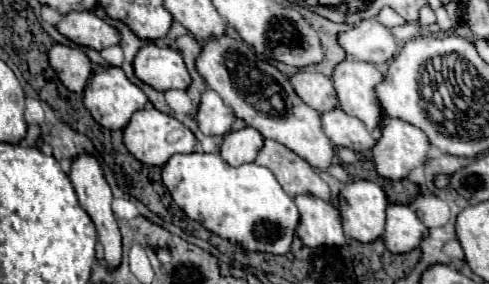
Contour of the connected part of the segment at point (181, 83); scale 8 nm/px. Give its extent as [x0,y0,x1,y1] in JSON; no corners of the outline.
[133,43,191,91]

